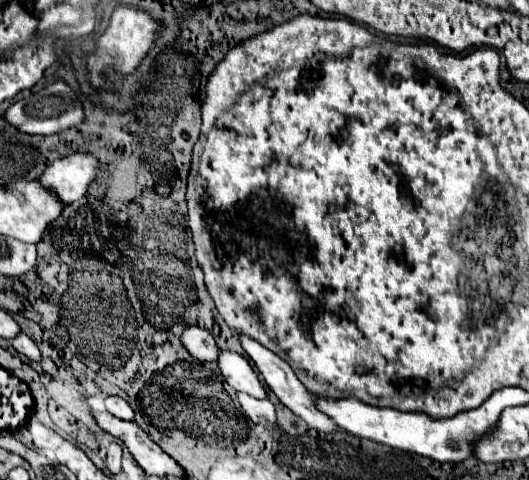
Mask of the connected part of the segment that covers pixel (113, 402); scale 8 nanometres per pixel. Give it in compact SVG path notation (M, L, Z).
M107 397L105 399L105 405L107 405L107 411L119 419L129 419L129 421L135 421L135 413L133 409L129 407L127 401L123 401L121 397Z

